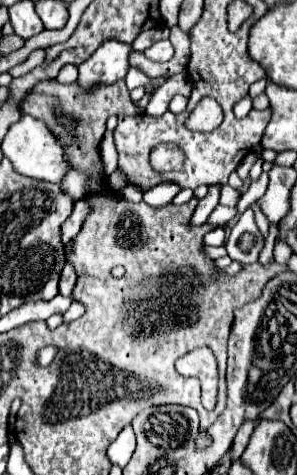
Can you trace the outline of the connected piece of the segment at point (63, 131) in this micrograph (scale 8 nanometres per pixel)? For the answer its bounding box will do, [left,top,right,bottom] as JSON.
[21,79,141,171]

